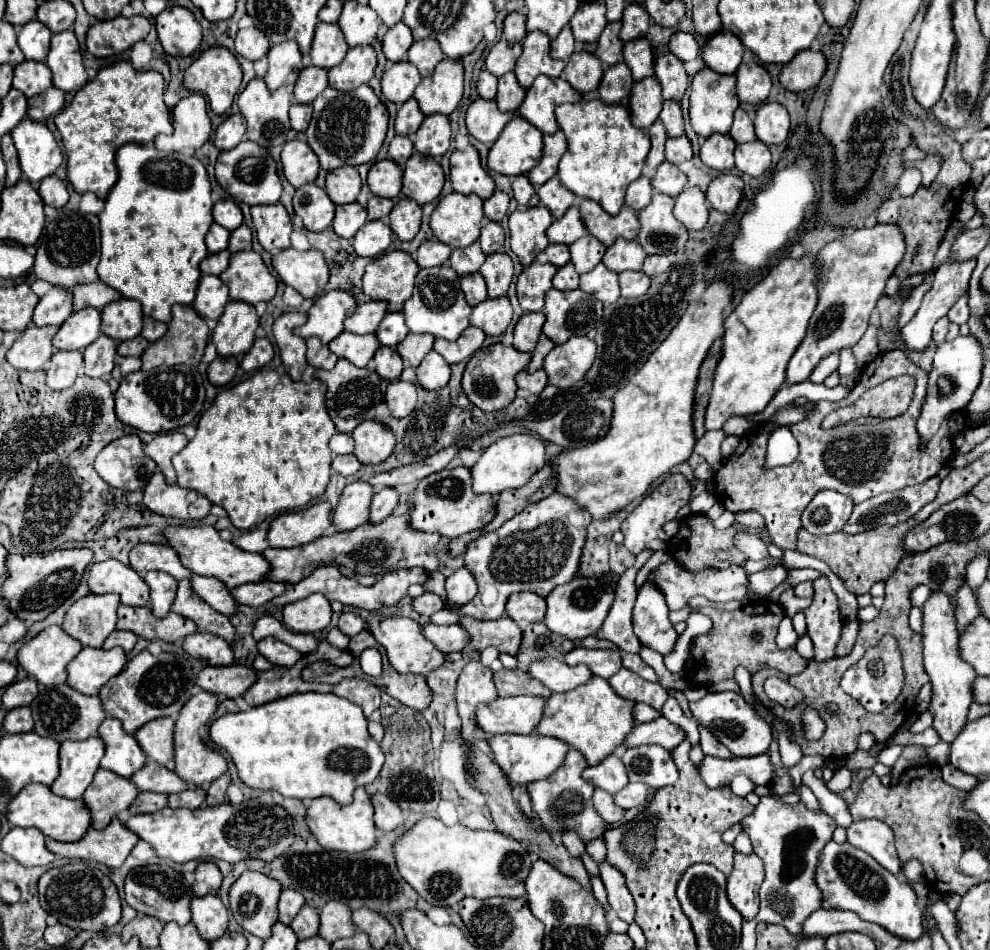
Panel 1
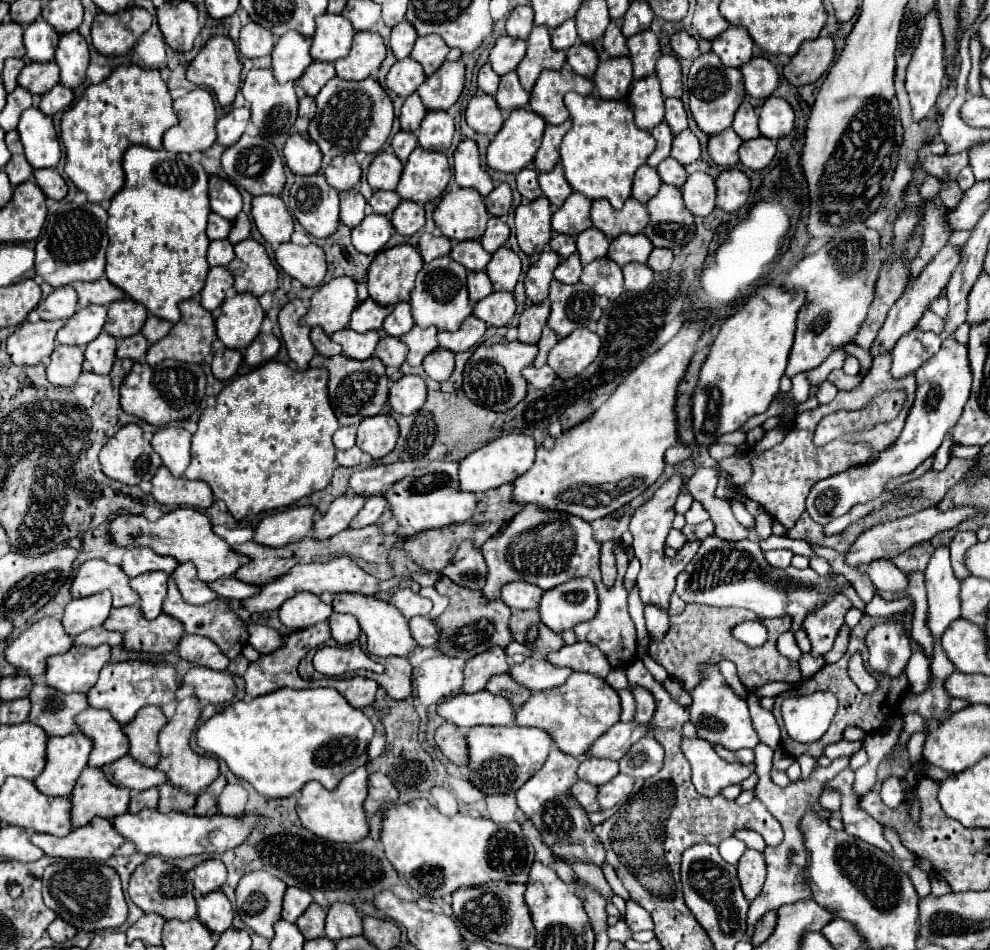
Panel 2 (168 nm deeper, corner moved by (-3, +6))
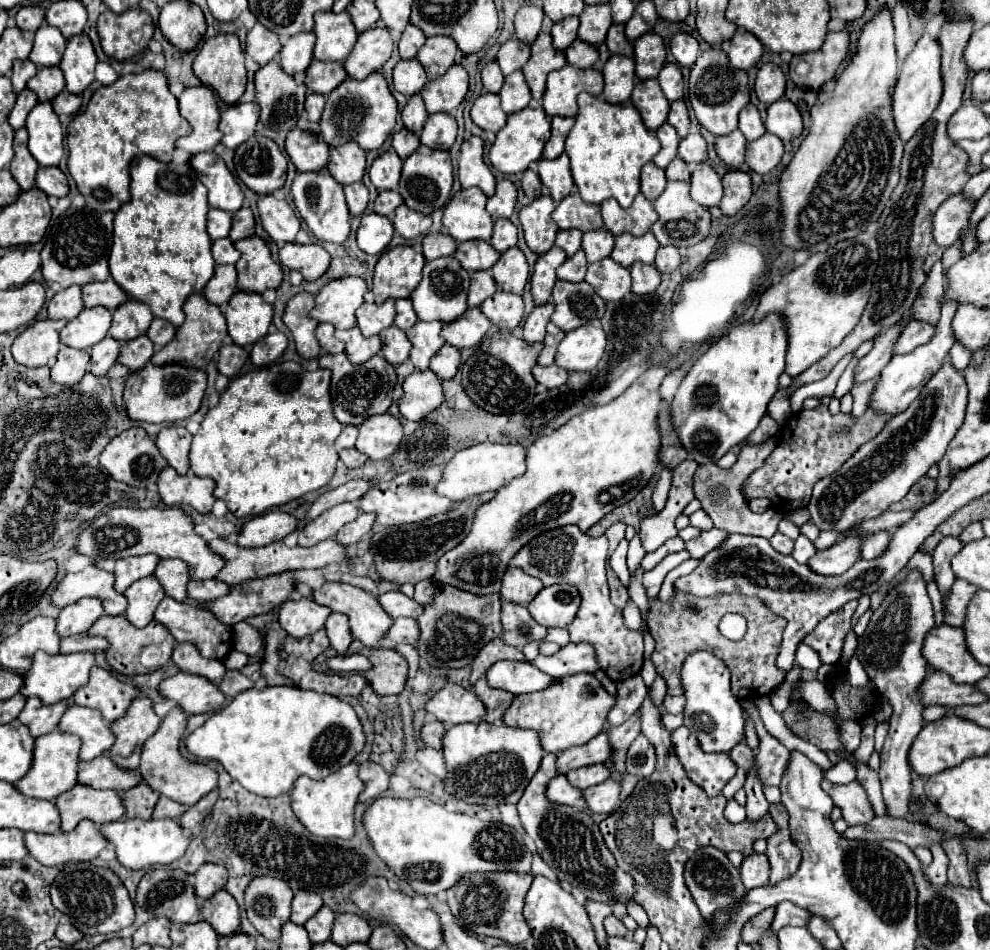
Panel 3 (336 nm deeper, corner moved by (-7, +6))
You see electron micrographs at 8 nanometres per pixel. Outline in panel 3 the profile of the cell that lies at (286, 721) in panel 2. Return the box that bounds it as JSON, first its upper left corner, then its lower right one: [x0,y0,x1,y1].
[185,685,365,797]

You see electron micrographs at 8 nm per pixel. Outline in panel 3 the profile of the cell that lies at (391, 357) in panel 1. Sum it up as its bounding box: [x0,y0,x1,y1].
[381,327,411,365]

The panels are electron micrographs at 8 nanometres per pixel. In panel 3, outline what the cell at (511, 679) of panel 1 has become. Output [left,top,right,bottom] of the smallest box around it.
[475,679,513,723]

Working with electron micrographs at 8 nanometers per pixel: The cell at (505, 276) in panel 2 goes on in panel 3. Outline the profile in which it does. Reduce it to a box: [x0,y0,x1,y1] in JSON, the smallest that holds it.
[491,247,529,293]

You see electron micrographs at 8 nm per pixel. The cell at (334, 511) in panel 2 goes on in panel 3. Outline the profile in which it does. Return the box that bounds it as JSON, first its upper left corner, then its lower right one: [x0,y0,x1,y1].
[299,503,359,547]

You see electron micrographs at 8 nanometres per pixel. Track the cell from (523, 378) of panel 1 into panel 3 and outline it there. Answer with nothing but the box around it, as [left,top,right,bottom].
[533,365,569,389]

